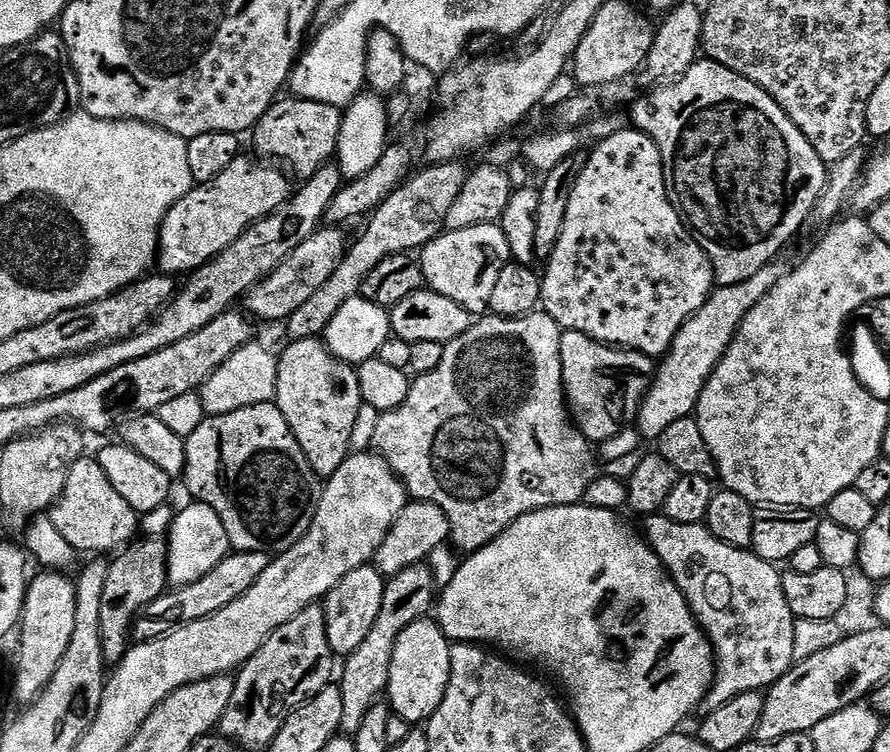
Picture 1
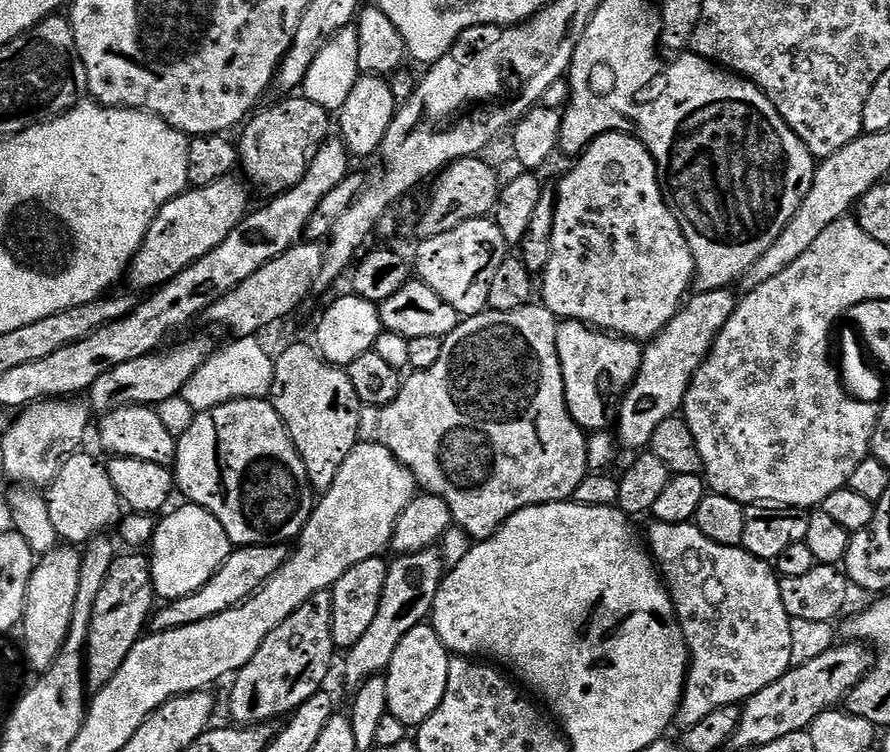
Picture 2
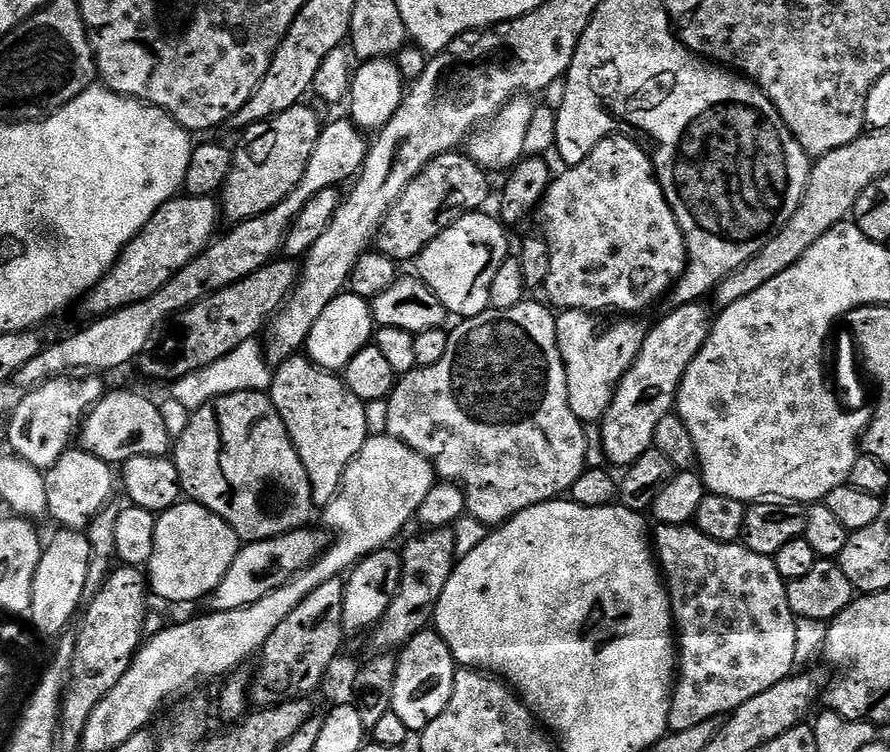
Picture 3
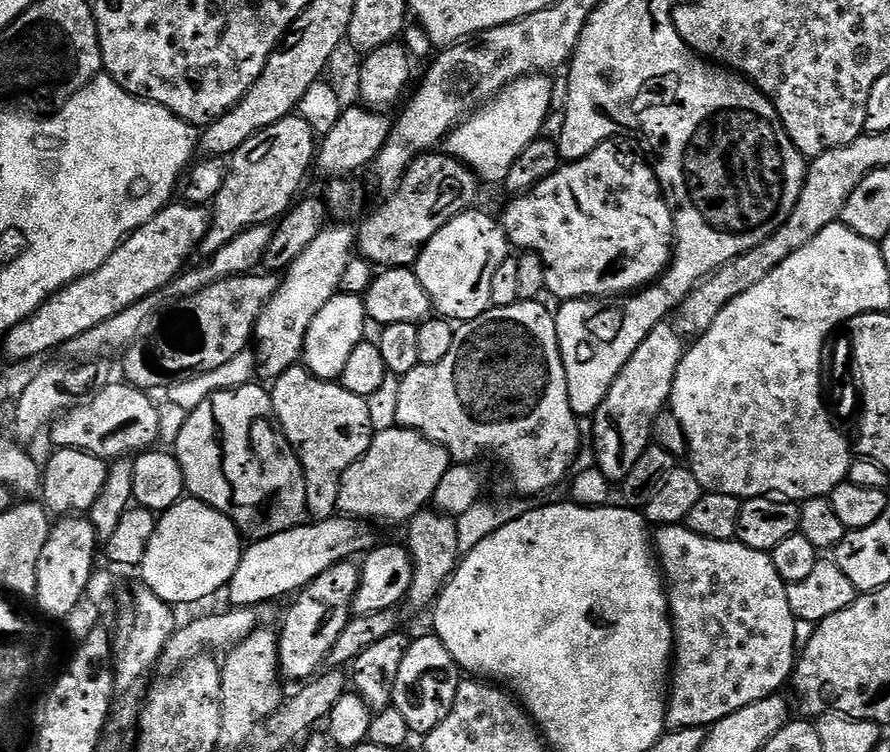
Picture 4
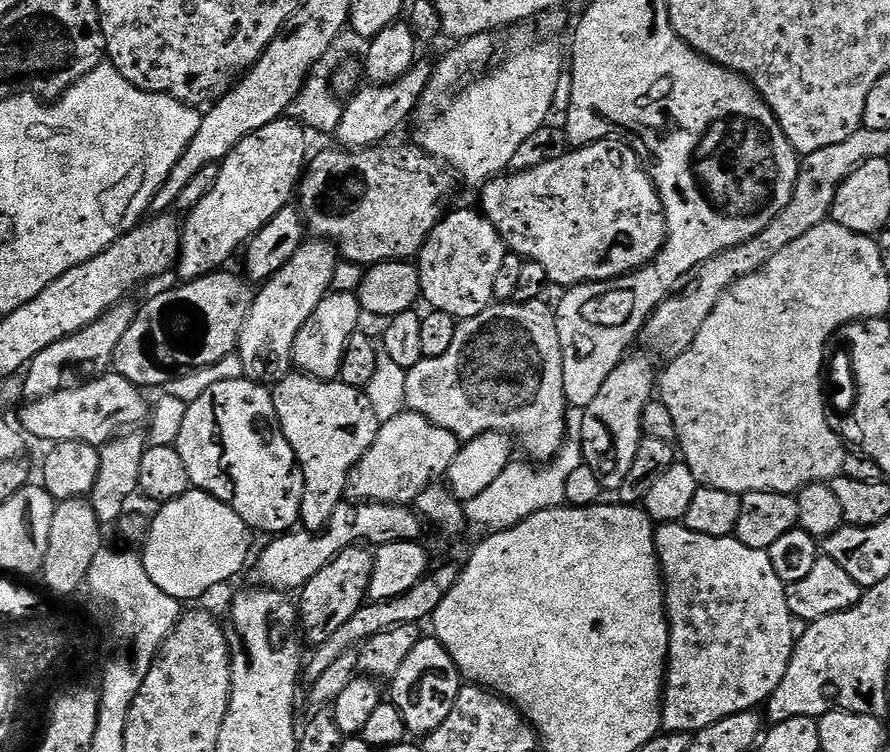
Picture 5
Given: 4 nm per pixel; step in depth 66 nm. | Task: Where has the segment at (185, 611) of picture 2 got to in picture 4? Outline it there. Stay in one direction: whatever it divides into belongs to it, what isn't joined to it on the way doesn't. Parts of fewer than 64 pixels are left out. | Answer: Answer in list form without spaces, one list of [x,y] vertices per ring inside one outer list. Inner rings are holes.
[[[337,514],[326,520],[302,522],[296,528],[282,530],[265,540],[251,541],[243,549],[238,570],[234,570],[234,578],[227,586],[229,605],[256,608],[263,600],[291,597],[314,582],[322,570],[330,570],[330,566],[338,562],[367,554],[377,547],[376,532],[371,527],[375,528],[371,523],[357,520],[355,516]]]

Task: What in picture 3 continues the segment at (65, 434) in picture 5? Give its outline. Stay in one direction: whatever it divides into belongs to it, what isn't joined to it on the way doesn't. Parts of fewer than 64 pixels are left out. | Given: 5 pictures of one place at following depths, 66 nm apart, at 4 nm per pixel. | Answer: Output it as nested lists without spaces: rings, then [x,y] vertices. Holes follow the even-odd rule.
[[[108,390],[85,416],[80,425],[78,444],[85,452],[102,458],[107,464],[120,466],[125,460],[139,456],[168,456],[174,437],[166,430],[166,422],[162,422],[157,401],[147,400],[136,392]]]

